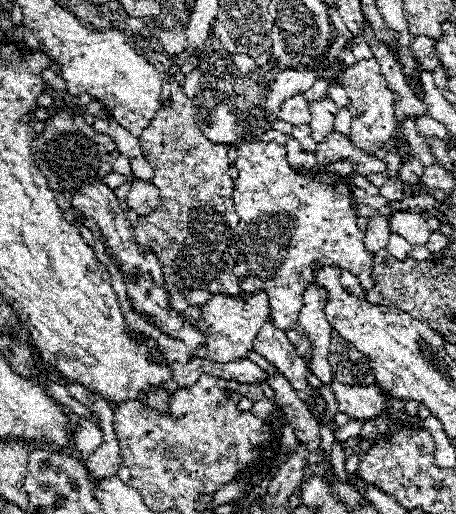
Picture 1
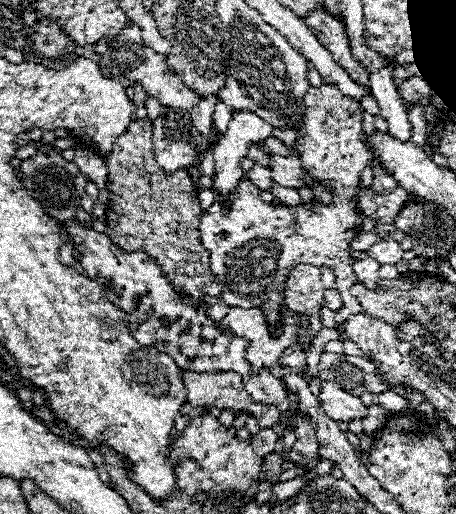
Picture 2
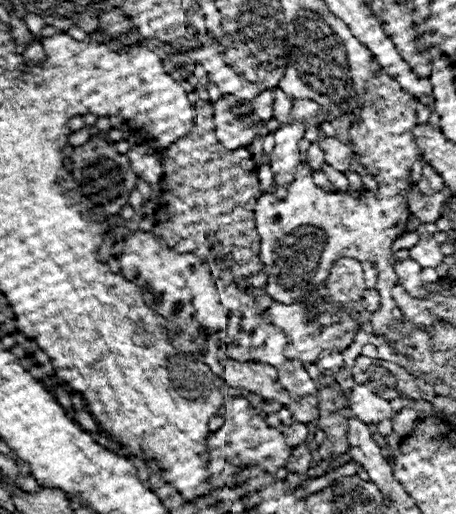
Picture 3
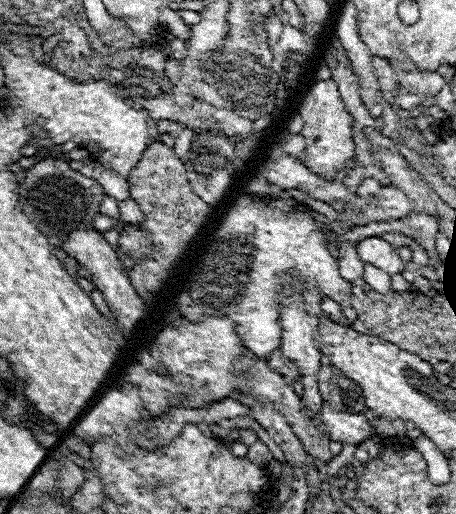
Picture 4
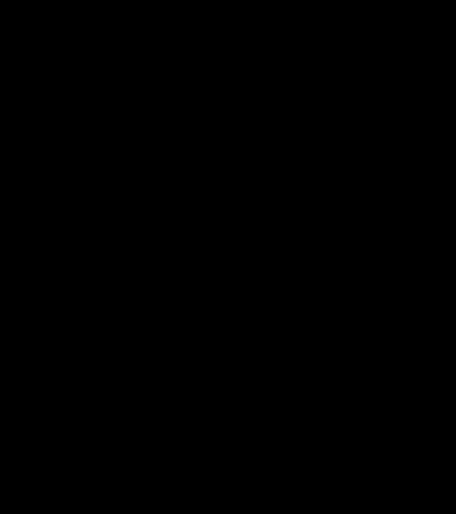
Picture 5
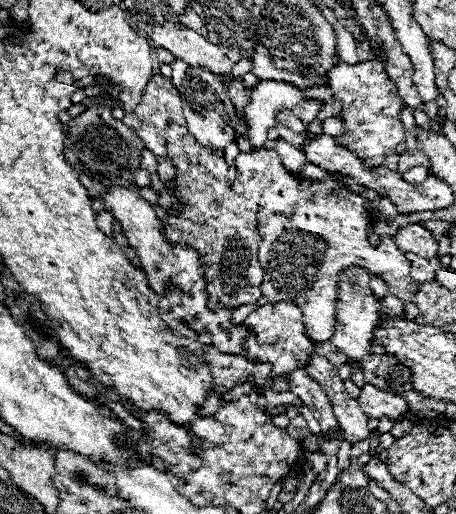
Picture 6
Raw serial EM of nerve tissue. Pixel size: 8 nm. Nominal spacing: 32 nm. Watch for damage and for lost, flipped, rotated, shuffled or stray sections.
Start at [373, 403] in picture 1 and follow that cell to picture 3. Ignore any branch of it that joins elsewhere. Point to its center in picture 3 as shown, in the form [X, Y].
[369, 409]

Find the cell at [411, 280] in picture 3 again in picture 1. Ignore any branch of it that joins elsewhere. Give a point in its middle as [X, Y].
[378, 229]

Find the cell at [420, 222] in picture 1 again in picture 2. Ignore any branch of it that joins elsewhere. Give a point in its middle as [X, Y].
[388, 251]

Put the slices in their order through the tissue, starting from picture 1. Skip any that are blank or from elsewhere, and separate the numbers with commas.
1, 4, 6, 2, 3

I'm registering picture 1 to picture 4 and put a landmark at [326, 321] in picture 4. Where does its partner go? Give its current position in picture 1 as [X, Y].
[341, 295]

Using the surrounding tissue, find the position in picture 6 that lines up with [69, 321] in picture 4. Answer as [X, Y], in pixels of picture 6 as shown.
[99, 271]

